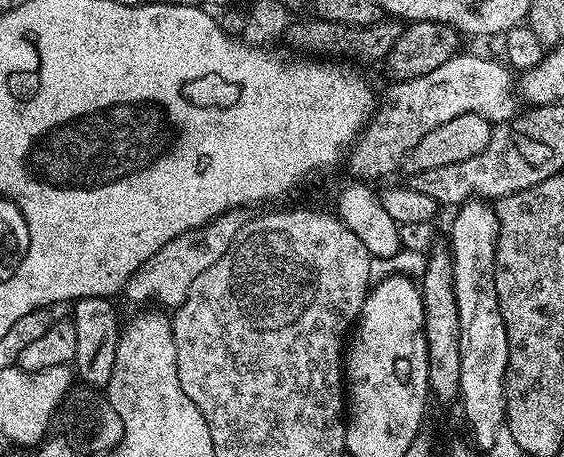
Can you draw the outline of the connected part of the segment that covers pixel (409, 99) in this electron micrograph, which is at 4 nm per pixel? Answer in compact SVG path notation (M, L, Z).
M460 52L445 60L441 68L425 72L425 76L407 82L396 81L387 99L378 103L363 133L355 139L346 155L345 166L347 162L359 180L383 178L390 170L400 169L403 157L421 140L421 136L433 132L433 128L439 128L441 124L449 124L453 116L479 114L492 124L511 121L516 117L521 102L512 71L500 62L482 58L479 54Z

